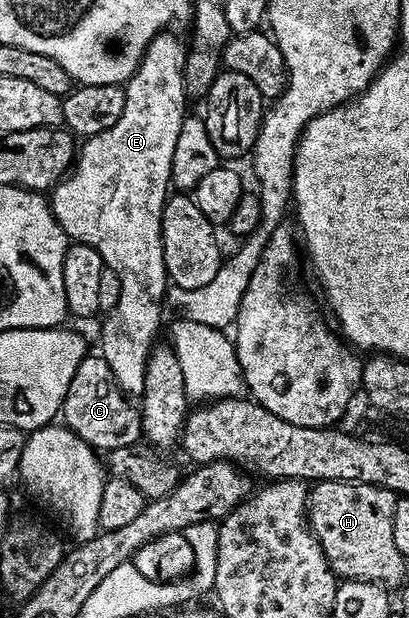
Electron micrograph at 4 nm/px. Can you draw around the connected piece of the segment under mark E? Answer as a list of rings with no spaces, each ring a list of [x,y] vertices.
[[[167,30],[159,32],[156,38],[152,38],[152,42],[146,47],[146,52],[142,55],[142,61],[138,63],[138,69],[131,74],[130,79],[124,85],[126,90],[124,114],[120,114],[120,119],[116,122],[116,126],[112,126],[112,130],[104,130],[104,134],[96,134],[81,141],[80,147],[76,152],[76,159],[68,175],[54,185],[48,196],[50,208],[54,211],[54,216],[60,222],[60,226],[66,232],[67,237],[79,244],[92,246],[92,250],[96,250],[96,254],[100,254],[103,265],[111,268],[116,274],[116,278],[120,278],[120,298],[116,301],[114,309],[105,313],[103,319],[106,321],[102,324],[100,355],[104,358],[104,362],[108,362],[108,370],[112,370],[112,374],[116,378],[118,385],[121,386],[122,391],[131,398],[138,398],[142,395],[144,374],[148,366],[150,351],[153,350],[156,341],[159,339],[158,327],[162,324],[162,312],[164,313],[164,301],[168,289],[168,277],[164,266],[164,246],[162,245],[162,211],[166,209],[168,193],[171,191],[169,188],[172,188],[170,175],[172,174],[172,158],[176,154],[176,138],[180,138],[180,126],[188,114],[188,108],[186,108],[188,97],[184,90],[184,66],[186,65],[188,48],[184,43],[183,37],[181,40],[180,37],[173,36],[172,33],[173,31]]]

